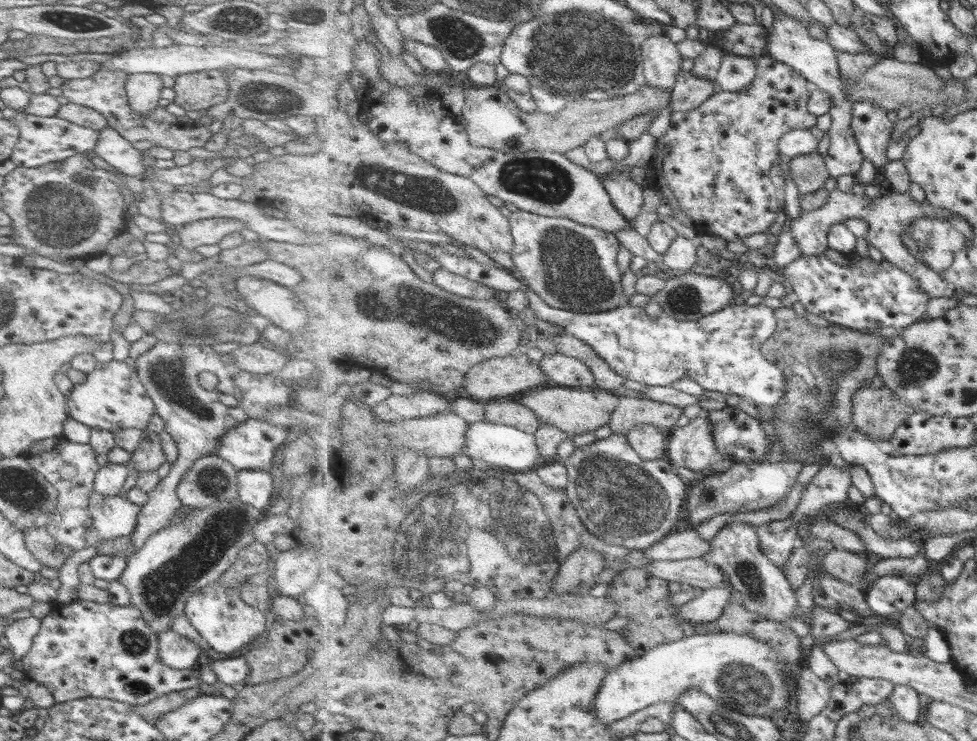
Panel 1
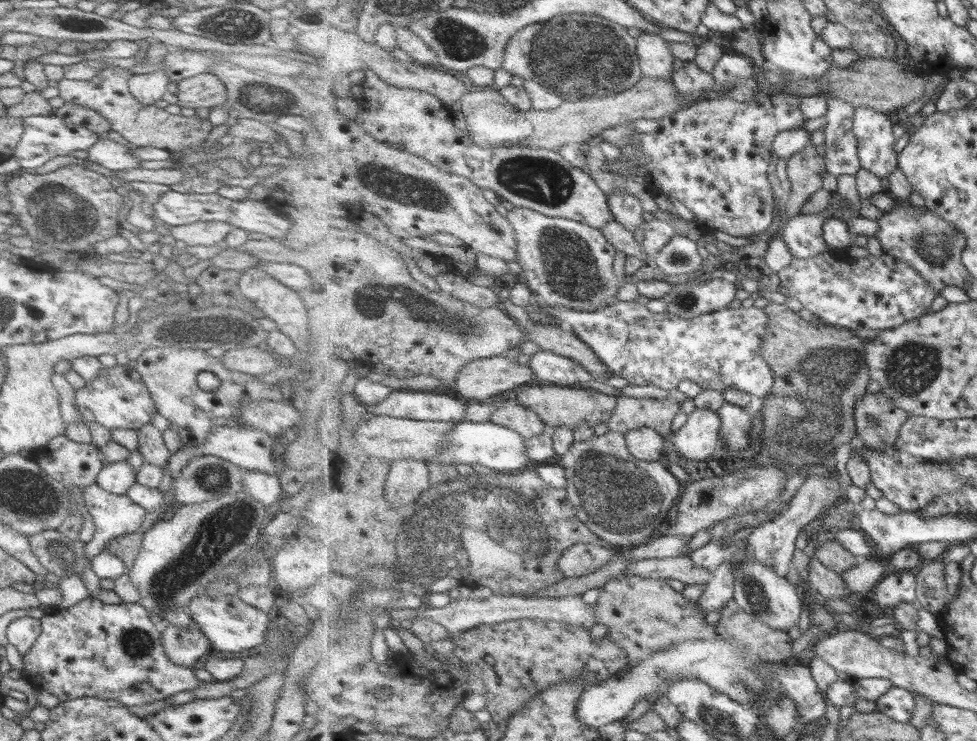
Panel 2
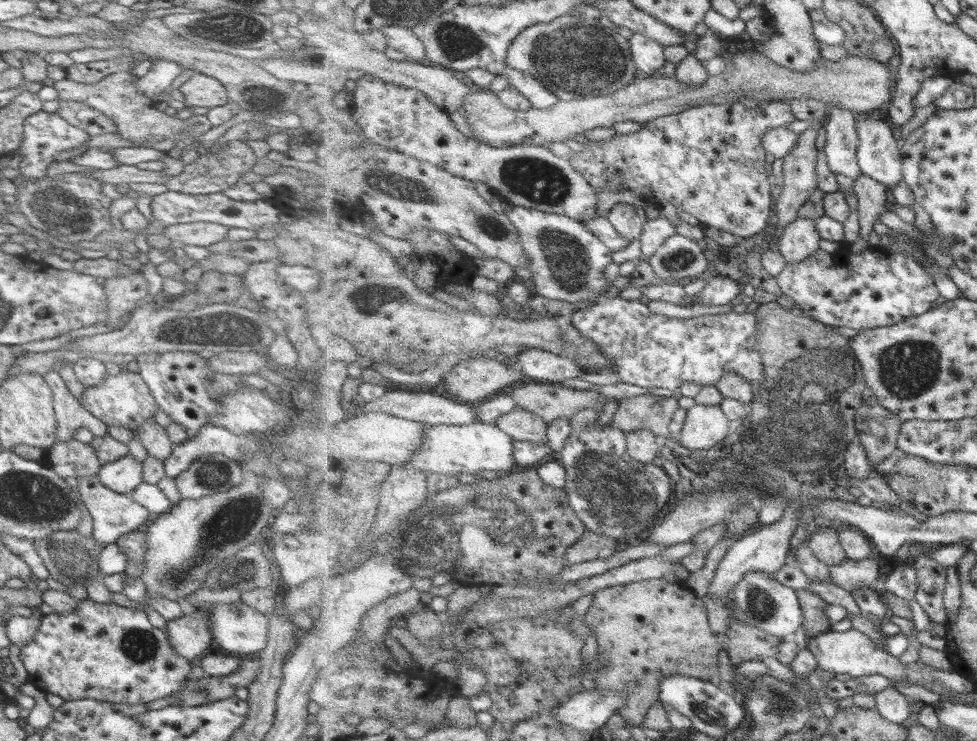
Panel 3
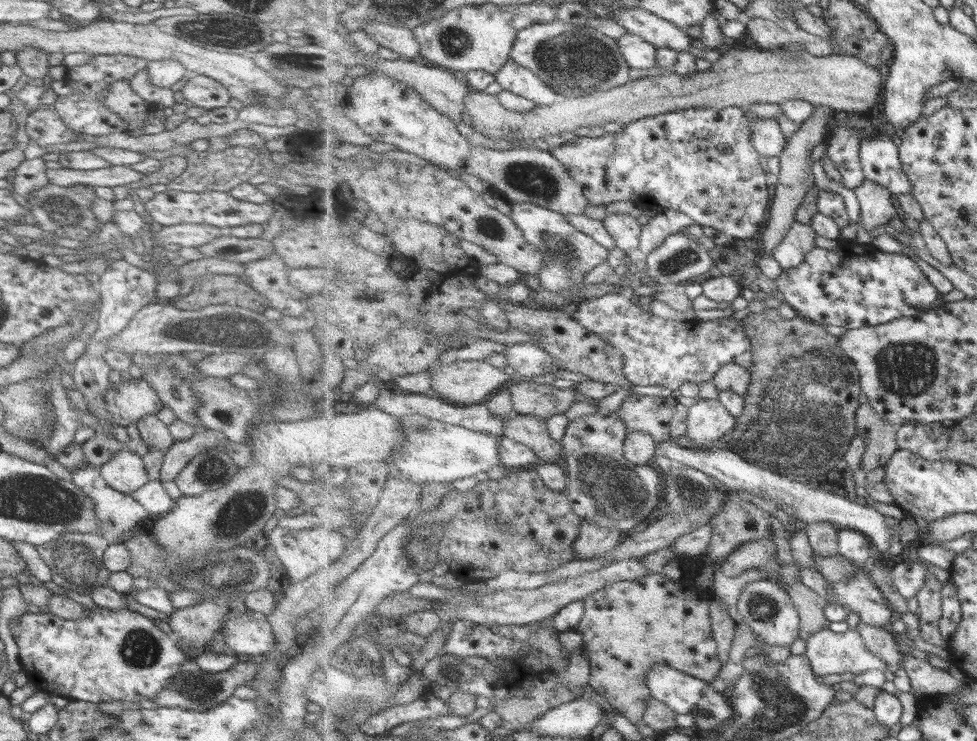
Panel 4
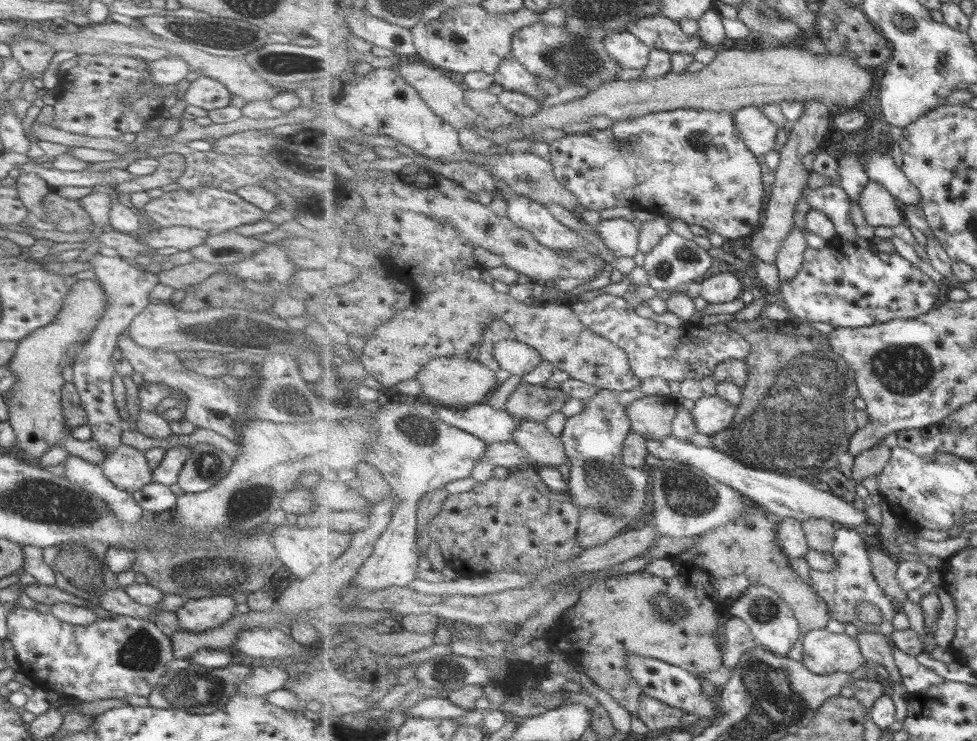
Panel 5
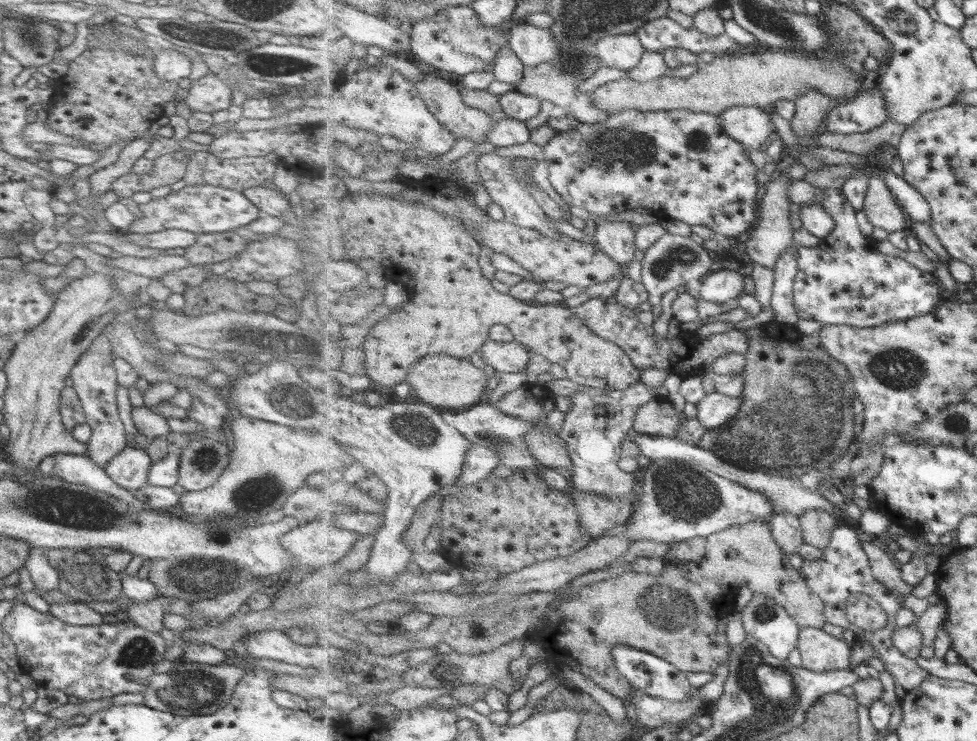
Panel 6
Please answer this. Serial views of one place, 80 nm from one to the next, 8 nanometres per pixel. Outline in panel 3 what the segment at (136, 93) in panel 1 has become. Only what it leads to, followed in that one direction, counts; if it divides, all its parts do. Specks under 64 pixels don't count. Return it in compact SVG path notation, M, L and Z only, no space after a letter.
M161 59L147 70L147 74L136 80L135 90L149 100L152 97L155 99L171 88L179 72L181 72L179 65Z

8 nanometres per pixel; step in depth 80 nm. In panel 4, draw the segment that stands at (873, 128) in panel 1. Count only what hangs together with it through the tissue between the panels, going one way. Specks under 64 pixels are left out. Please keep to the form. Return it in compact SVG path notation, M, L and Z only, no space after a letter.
M891 135L862 138L860 156L867 179L878 182L895 195L913 194L913 183L904 171L899 147L893 144Z

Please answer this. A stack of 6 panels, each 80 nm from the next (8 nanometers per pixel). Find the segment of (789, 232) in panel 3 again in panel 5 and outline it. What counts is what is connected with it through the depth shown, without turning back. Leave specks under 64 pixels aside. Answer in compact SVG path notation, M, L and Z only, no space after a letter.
M795 225L791 234L784 240L783 246L780 246L776 265L779 269L780 284L787 284L799 274L805 262L805 251L808 249L807 240L805 240L805 228Z

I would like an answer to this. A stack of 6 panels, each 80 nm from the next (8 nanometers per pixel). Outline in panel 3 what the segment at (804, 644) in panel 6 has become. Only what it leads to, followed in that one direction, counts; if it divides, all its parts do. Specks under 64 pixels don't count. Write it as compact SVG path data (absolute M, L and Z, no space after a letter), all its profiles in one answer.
M850 629L846 632L829 630L821 633L808 641L807 648L814 652L819 667L835 674L849 674L851 677L881 674L891 678L891 680L895 680L895 682L901 682L906 679L911 685L915 686L922 686L922 684L932 686L934 680L936 680L933 673L922 671L922 662L917 661L907 665L903 664L899 657L895 657L885 649L879 648L879 646L871 641L869 636L865 636L863 632L859 632L856 629Z

